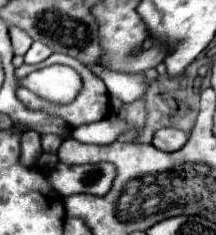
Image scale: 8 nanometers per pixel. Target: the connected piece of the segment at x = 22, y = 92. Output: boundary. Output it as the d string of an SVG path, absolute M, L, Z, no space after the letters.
M52 53L44 63L46 65L60 63L60 65L74 67L74 71L82 75L82 91L78 93L78 99L74 99L74 103L68 103L66 107L58 107L56 103L46 103L46 99L38 99L32 91L20 87L17 97L22 99L26 107L60 115L66 119L70 127L78 127L84 123L92 123L96 119L104 119L110 113L108 111L108 91L106 91L104 81L98 75L94 75L90 69L86 69L78 59L70 59L68 55L62 55L62 53Z

